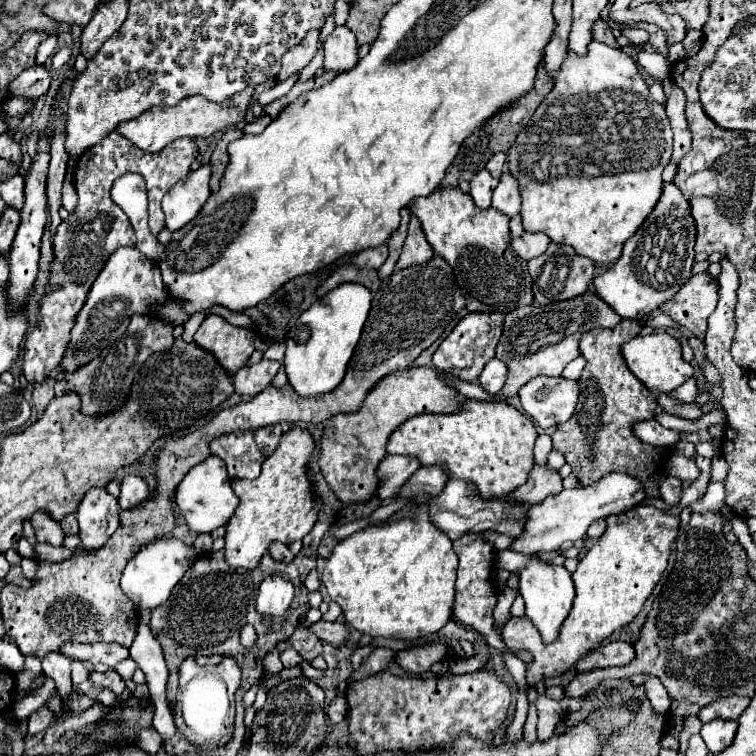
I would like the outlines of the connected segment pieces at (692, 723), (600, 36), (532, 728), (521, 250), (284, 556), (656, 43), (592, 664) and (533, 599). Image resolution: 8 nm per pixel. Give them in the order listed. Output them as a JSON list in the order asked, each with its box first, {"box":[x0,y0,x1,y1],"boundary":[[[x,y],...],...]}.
[{"box":[679,716,703,754],"boundary":[[[689,716],[684,719],[683,730],[680,734],[679,750],[684,754],[688,747],[688,741],[693,734],[699,733],[703,723],[697,716]]]},{"box":[592,17,618,47],"boundary":[[[602,17],[592,25],[592,39],[600,41],[600,43],[608,43],[610,47],[618,47],[618,45],[616,45],[616,39],[614,39],[614,35],[612,35],[610,25],[608,25]]]},{"box":[524,703,538,743],"boundary":[[[530,703],[528,719],[526,719],[526,723],[524,723],[524,741],[526,741],[526,743],[534,743],[534,741],[536,741],[536,721],[538,721],[536,705]]]},{"box":[512,231,550,261],"boundary":[[[524,231],[520,235],[520,239],[512,239],[512,249],[516,251],[516,255],[520,255],[526,261],[530,261],[534,257],[540,257],[548,249],[548,245],[550,245],[550,239],[544,233]]]},{"box":[269,543,295,563],"boundary":[[[274,543],[272,547],[269,547],[269,555],[275,560],[283,561],[289,563],[295,557],[295,555],[290,551],[288,545],[284,543]]]},{"box":[644,23,668,55],"boundary":[[[644,23],[644,29],[650,33],[650,45],[652,45],[658,53],[666,55],[666,53],[668,53],[668,45],[666,45],[664,33],[662,33],[660,29],[648,29],[648,23]]]},{"box":[576,641,636,671],"boundary":[[[614,641],[614,643],[606,643],[600,649],[594,649],[588,655],[584,655],[584,659],[576,663],[576,669],[592,671],[592,669],[606,669],[606,667],[622,667],[622,665],[630,665],[634,657],[636,653],[630,643]]]},{"box":[498,549,574,643],"boundary":[[[510,549],[498,553],[498,565],[500,569],[520,573],[520,595],[526,601],[526,617],[536,625],[544,643],[552,643],[558,637],[560,627],[572,609],[572,601],[574,601],[572,575],[564,567],[552,567],[548,563],[538,561],[536,555],[526,557]]]}]

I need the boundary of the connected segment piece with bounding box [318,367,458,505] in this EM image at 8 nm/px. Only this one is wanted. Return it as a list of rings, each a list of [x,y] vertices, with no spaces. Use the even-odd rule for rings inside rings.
[[[410,367],[408,371],[398,371],[382,379],[364,399],[358,413],[340,413],[326,421],[322,441],[320,441],[320,471],[334,491],[334,495],[344,503],[368,503],[376,495],[376,467],[386,455],[386,443],[390,433],[402,425],[406,419],[422,413],[456,413],[458,393],[448,387],[434,369]]]

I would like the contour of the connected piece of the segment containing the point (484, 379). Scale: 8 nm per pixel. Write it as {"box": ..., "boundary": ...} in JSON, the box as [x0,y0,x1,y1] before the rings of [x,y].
{"box":[478,359,506,395],"boundary":[[[492,359],[490,363],[486,363],[484,371],[480,373],[478,383],[482,385],[482,389],[490,395],[498,395],[504,387],[504,379],[506,379],[506,367],[504,363],[498,363],[496,359]]]}

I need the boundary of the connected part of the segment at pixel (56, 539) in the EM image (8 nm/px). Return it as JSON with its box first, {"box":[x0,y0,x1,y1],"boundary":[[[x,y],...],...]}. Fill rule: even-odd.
{"box":[32,511,64,547],"boundary":[[[38,511],[32,517],[32,525],[34,525],[34,531],[36,531],[38,543],[50,543],[54,547],[62,545],[62,541],[64,541],[62,527],[56,521],[52,521],[48,515],[44,515],[44,511]]]}

